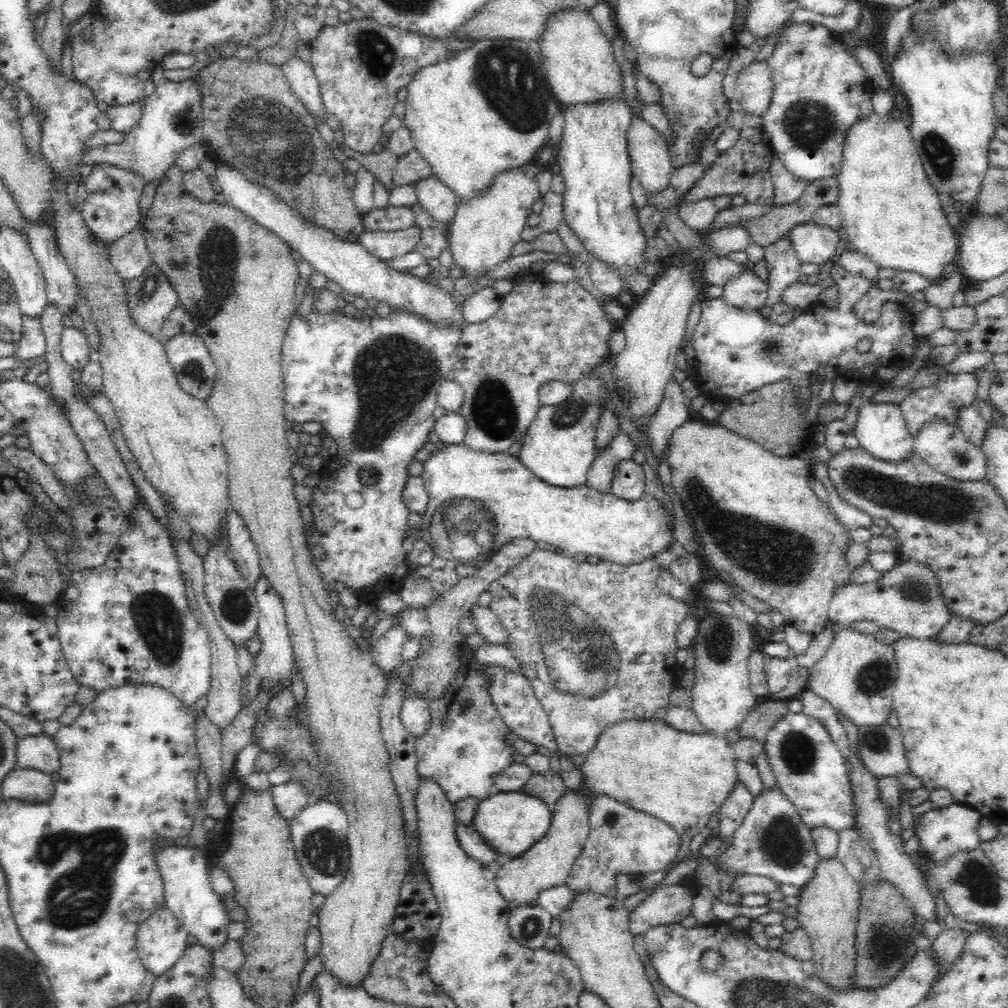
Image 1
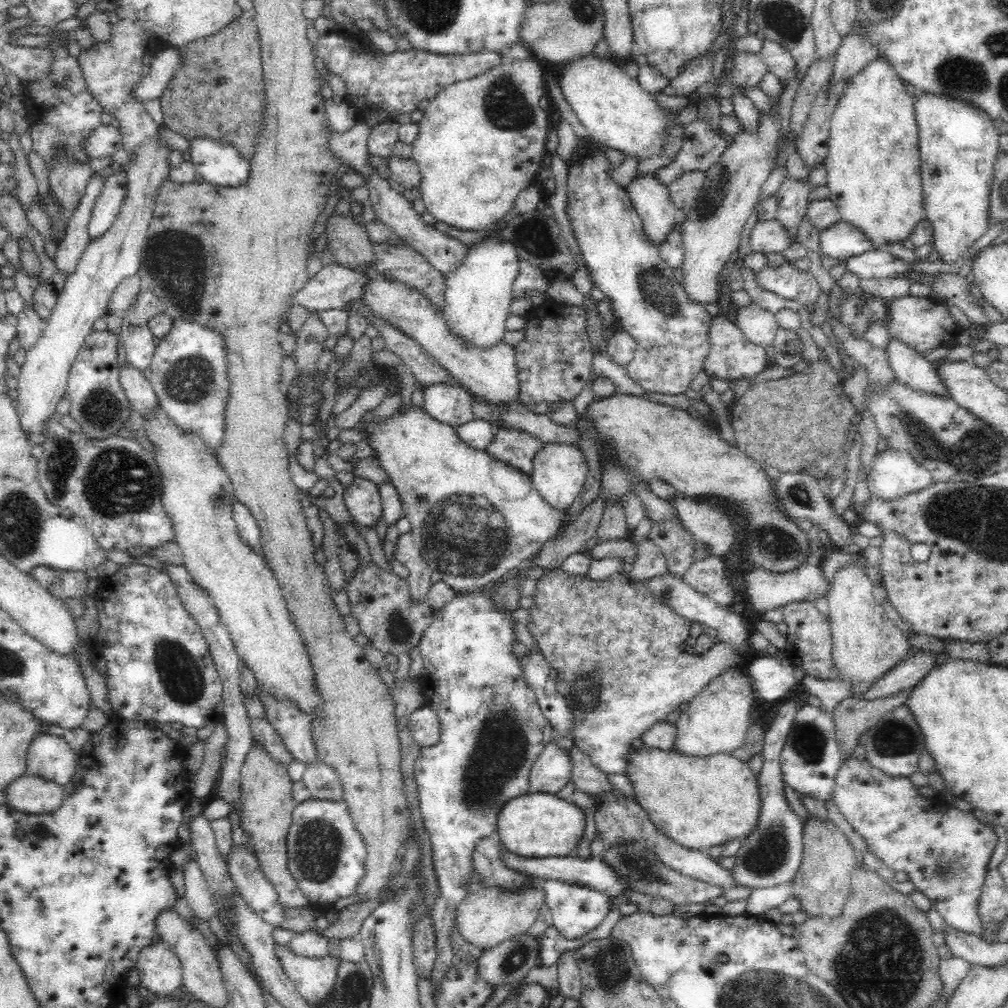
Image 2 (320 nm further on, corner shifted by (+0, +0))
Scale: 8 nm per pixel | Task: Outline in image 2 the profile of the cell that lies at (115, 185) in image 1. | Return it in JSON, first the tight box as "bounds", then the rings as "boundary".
{"bounds":[89,170,128,240],"boundary":[[[124,170],[105,178],[105,185],[94,203],[89,222],[89,238],[96,240],[106,235],[118,218],[122,208],[128,184],[128,175]]]}

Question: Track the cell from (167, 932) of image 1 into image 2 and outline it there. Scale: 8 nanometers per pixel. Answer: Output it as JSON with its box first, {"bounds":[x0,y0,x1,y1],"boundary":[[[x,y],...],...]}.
{"bounds":[137,941,183,997],"boundary":[[[156,941],[142,949],[137,968],[140,985],[153,996],[170,997],[183,987],[183,969],[170,947]]]}

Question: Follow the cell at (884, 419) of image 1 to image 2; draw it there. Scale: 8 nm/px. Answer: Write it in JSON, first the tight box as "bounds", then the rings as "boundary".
{"bounds":[868,450,934,502],"boundary":[[[892,450],[880,452],[874,458],[868,476],[870,496],[885,502],[898,502],[934,484],[931,473],[910,454]]]}

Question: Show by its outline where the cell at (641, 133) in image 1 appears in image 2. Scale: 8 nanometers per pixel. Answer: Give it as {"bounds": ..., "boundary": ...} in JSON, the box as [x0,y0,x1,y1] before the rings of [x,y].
{"bounds":[625,173,679,246],"boundary":[[[650,173],[636,177],[625,189],[648,240],[657,246],[666,244],[666,238],[679,221],[668,187]]]}

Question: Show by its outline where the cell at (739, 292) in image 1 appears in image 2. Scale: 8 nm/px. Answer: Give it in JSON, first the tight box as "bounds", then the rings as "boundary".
{"bounds":[736,303,779,347],"boundary":[[[755,303],[739,307],[736,310],[736,326],[744,333],[748,341],[758,347],[772,346],[779,326],[775,314],[762,309]]]}

